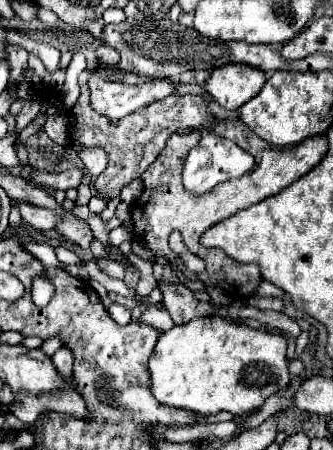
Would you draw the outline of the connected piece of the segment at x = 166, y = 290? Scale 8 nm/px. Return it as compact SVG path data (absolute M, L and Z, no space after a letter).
M158 280L158 288L164 294L164 306L174 318L174 324L184 324L200 316L214 316L214 304L200 302L184 284L168 284L164 280Z

